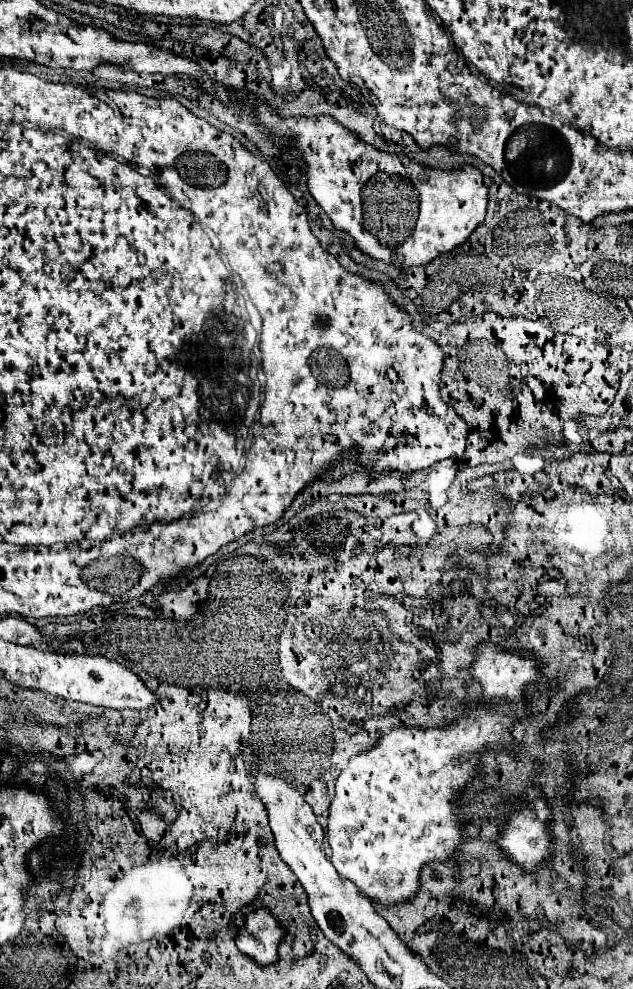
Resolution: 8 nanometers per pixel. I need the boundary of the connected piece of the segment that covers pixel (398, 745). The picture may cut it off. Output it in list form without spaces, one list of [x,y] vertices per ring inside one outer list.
[[[481,710],[481,712],[469,712],[467,718],[455,722],[451,726],[445,726],[445,728],[415,728],[415,726],[413,728],[395,728],[389,734],[385,734],[373,750],[369,750],[367,754],[351,758],[347,768],[337,778],[335,796],[333,796],[333,802],[331,802],[331,808],[329,808],[329,844],[331,844],[331,850],[333,850],[331,862],[337,868],[337,872],[343,878],[351,880],[359,888],[359,892],[363,892],[365,896],[369,896],[371,900],[377,900],[381,904],[399,904],[399,902],[407,900],[411,894],[415,894],[417,888],[419,888],[419,884],[417,884],[419,882],[419,872],[425,864],[435,862],[435,860],[447,862],[455,852],[459,852],[461,818],[457,816],[457,810],[455,810],[455,798],[463,788],[467,788],[467,784],[471,780],[477,778],[477,774],[479,774],[479,752],[483,750],[483,746],[489,744],[489,742],[499,742],[499,744],[509,744],[511,742],[509,728],[515,720],[517,720],[517,716],[509,716],[509,722],[499,722],[497,714]]]

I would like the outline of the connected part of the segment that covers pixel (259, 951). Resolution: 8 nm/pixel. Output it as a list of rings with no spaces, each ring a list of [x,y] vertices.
[[[261,908],[247,914],[245,924],[237,932],[237,948],[251,956],[259,966],[273,964],[277,960],[277,946],[283,938],[279,922]]]

